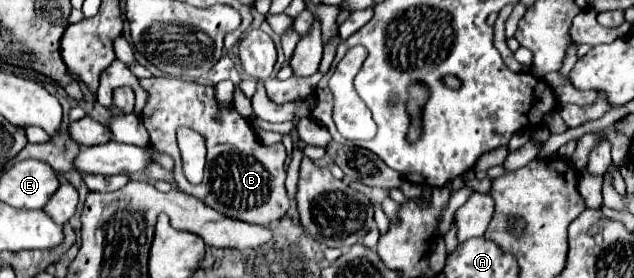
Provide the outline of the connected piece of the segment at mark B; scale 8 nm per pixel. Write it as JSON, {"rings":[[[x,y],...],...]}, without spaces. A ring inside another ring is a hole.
{"rings":[[[149,77],[139,79],[139,85],[147,91],[147,103],[141,111],[141,119],[149,131],[151,143],[157,151],[167,153],[175,159],[175,183],[181,191],[201,199],[215,211],[255,225],[271,225],[279,221],[287,209],[289,199],[285,191],[285,145],[277,143],[265,147],[253,129],[237,111],[219,111],[215,103],[215,87],[201,85],[171,77]],[[177,127],[191,127],[207,139],[207,167],[205,177],[199,185],[191,185],[179,169],[179,147],[175,139]]]}

